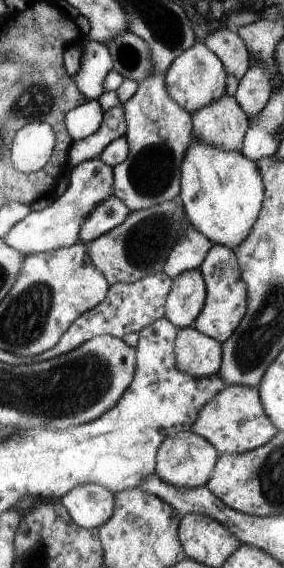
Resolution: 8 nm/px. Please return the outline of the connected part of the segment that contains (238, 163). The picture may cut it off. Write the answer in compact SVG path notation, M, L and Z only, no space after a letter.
M192 139L180 161L178 201L190 225L204 233L214 245L234 249L246 239L258 217L264 203L264 179L258 163L242 155L242 151L228 151Z

